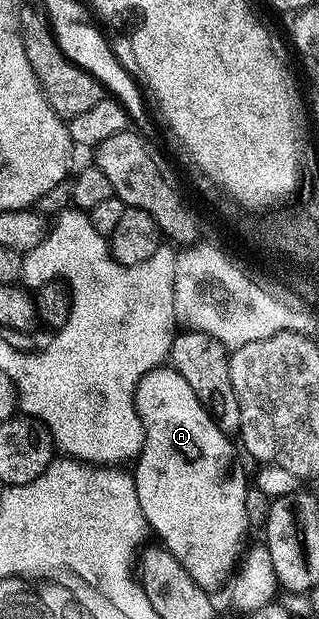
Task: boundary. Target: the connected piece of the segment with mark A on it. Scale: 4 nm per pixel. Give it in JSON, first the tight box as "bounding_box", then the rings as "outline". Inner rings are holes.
{"bounding_box":[132,366,250,593],"outline":[[[163,366],[144,374],[138,389],[134,391],[134,405],[146,440],[142,443],[142,453],[136,457],[132,475],[147,525],[153,535],[155,532],[162,539],[159,541],[178,559],[180,566],[192,574],[192,582],[196,582],[196,586],[208,593],[217,593],[217,588],[222,583],[223,587],[233,577],[247,543],[246,532],[250,528],[248,514],[244,514],[248,473],[238,461],[235,441],[233,444],[230,441],[233,439],[220,430],[200,398],[192,394],[192,386],[184,382],[175,368]]]}

